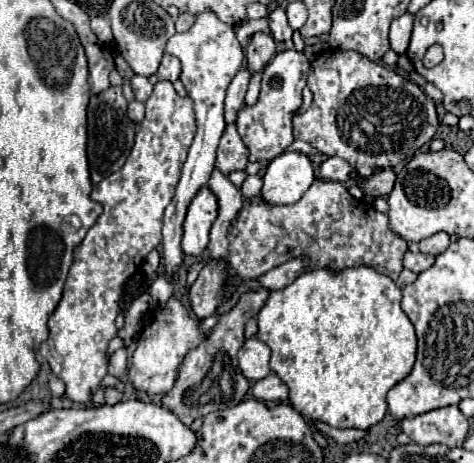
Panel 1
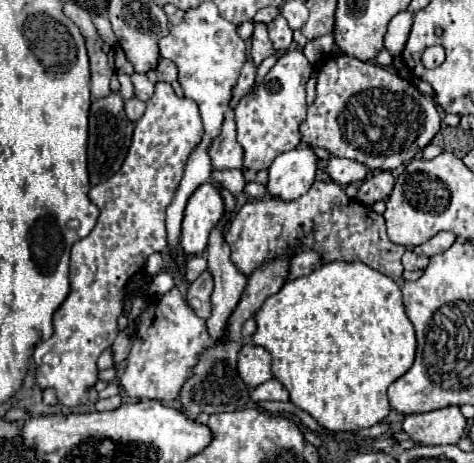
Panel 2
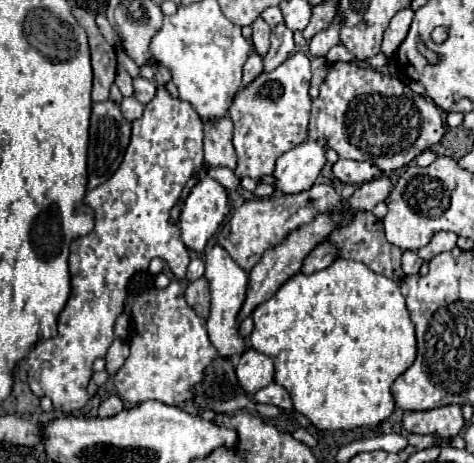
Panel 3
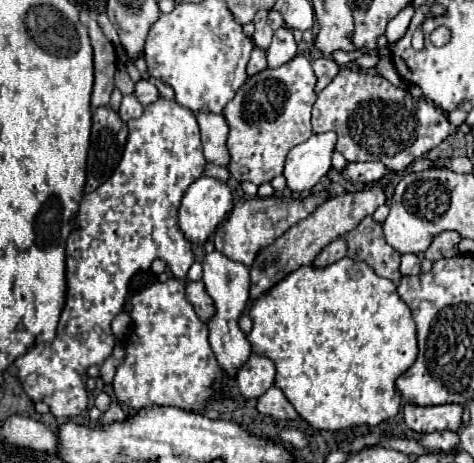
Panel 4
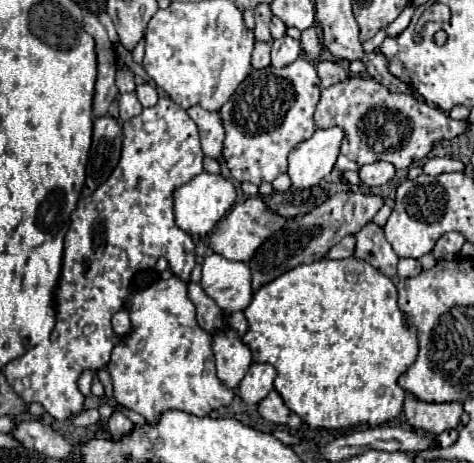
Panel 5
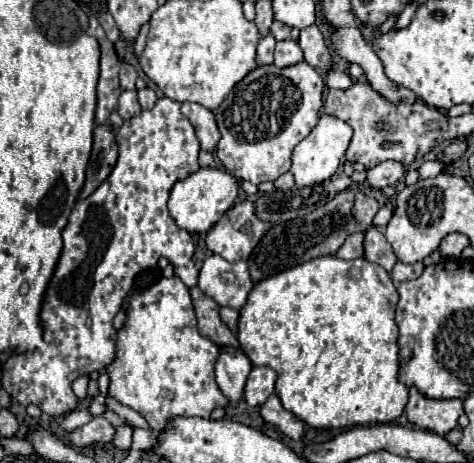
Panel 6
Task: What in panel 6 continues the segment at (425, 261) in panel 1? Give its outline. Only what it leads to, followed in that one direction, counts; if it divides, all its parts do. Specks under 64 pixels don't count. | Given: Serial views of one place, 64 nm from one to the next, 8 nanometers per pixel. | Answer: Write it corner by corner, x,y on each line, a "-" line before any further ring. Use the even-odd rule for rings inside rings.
398,262
392,270
392,280
398,284
398,282
404,282
404,280
414,280
418,278
424,271
424,264
422,262
416,262
414,264
404,264
404,262

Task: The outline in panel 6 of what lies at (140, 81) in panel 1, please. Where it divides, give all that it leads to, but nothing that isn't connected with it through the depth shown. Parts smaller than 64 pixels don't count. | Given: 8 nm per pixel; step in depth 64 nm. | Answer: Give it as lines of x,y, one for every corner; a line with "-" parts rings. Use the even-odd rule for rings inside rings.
142,88
142,90
138,90
138,100
140,100
140,106
144,108
144,110
148,110
148,108
152,108
154,104
156,104
156,92
152,90
152,88

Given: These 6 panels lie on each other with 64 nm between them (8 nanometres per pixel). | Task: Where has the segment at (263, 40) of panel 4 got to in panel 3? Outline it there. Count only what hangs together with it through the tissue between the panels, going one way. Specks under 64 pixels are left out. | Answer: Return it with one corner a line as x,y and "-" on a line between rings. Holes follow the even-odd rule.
256,18
254,24
252,24
252,30
254,30
252,44
254,44
256,54
266,56
266,52
268,52
268,48
270,48
270,26
264,24
262,18

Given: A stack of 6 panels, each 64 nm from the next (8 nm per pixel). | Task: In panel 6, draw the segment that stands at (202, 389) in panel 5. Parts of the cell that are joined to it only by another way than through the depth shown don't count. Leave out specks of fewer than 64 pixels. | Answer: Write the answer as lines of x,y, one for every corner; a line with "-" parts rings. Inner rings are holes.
160,278
154,286
144,292
136,292
128,302
128,320
118,332
116,358
106,368
110,376
110,394
124,406
140,412
154,432
164,430
168,418
172,416
202,416
210,418
214,408
226,408
228,398
220,392
214,380
214,364
218,358
218,346
204,338
196,328
196,314
192,308
190,292
186,284
178,278

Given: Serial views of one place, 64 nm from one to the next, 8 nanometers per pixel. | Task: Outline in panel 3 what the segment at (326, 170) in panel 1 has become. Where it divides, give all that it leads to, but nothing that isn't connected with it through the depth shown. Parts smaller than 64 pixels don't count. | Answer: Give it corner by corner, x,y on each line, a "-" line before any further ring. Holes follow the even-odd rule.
338,160
332,166
332,174
342,184
360,186
380,176
378,168
372,162
356,162
356,160

